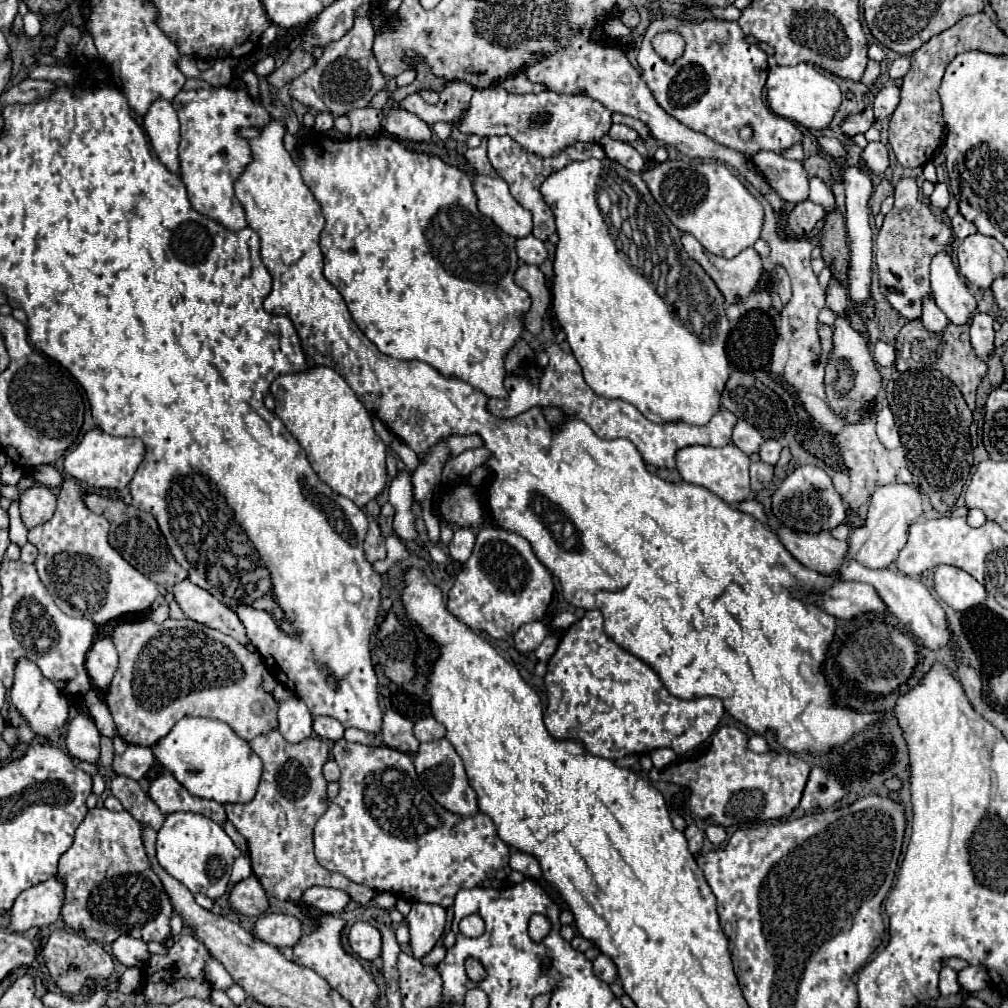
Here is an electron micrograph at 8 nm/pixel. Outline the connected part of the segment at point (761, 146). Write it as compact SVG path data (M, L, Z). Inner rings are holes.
M679 16L659 18L645 32L637 62L641 78L651 88L659 106L687 128L707 134L717 144L737 152L755 154L759 150L781 152L783 148L801 142L801 132L795 124L773 114L763 102L763 86L769 70L767 54L745 40L737 22L693 22ZM661 32L677 32L685 40L685 52L673 66L663 62L651 46L651 40ZM745 126L751 126L753 130L749 140L739 138L739 130Z

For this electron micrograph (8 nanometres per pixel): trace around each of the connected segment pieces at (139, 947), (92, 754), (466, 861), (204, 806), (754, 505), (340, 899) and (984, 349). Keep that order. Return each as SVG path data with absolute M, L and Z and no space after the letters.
M117 938L113 942L113 956L127 968L139 968L143 970L149 962L149 950L145 942L139 942L135 938Z
M77 714L69 720L67 750L71 756L95 764L99 760L99 730L89 714Z
M337 740L333 758L341 768L339 796L331 800L327 812L315 824L315 858L329 872L343 874L351 882L377 892L391 892L407 902L429 902L449 908L461 888L479 886L509 862L509 846L497 836L497 828L487 814L457 816L433 800L417 778L409 754L387 746L365 746Z
M163 774L149 784L149 798L159 806L159 810L169 816L173 812L195 812L211 818L217 824L225 824L225 808L213 800L203 800L191 796L185 786L181 786L171 774Z
M741 502L739 506L737 506L739 510L743 510L743 512L747 512L747 514L751 514L751 516L755 516L759 522L767 522L767 518L765 518L765 514L763 514L763 508L761 508L761 504L759 502Z
M313 886L313 888L305 890L305 894L301 896L299 902L311 910L321 910L325 914L339 914L347 906L349 896L335 888Z
M975 312L973 314L973 322L971 322L971 344L973 350L979 358L987 360L987 356L995 350L993 348L993 338L995 338L995 330L993 330L993 316L983 314L983 312Z

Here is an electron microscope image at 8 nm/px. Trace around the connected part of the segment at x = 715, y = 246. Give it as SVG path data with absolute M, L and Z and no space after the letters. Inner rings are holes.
M667 160L651 170L641 170L641 176L667 218L681 232L693 234L711 254L733 258L759 240L763 226L763 206L725 164Z

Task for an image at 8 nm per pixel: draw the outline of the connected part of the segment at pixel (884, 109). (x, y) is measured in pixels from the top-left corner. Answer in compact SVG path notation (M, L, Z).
M885 86L875 96L873 112L875 112L875 116L891 116L897 104L899 104L899 88L897 86Z

